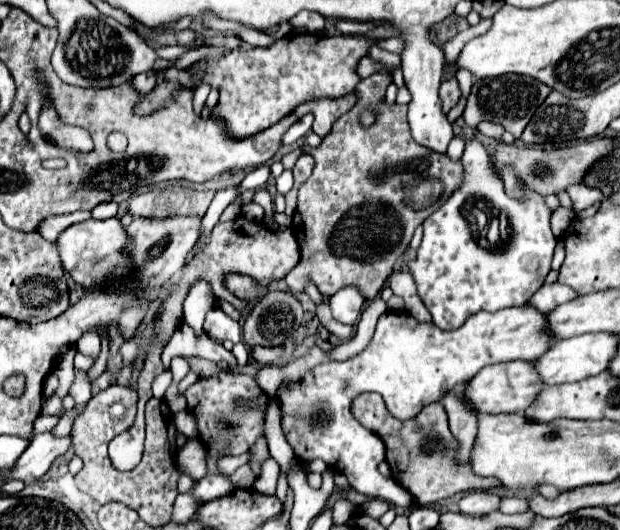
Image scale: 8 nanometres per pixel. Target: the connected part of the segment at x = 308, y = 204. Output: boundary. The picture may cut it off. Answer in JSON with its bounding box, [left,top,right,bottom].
[286,72,464,300]

